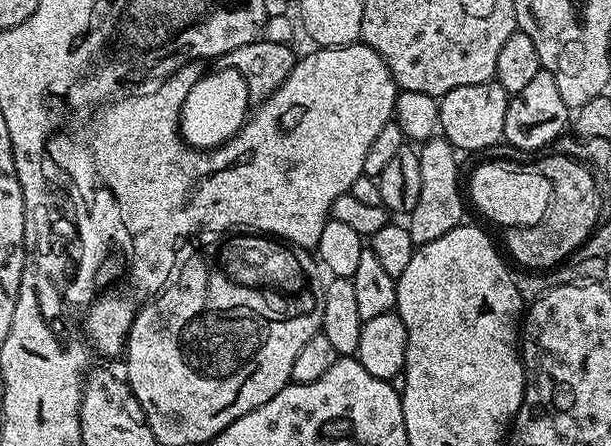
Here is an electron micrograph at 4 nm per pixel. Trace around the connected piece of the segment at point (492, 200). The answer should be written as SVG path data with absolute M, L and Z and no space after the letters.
M486 161L474 169L470 177L470 189L468 185L468 197L474 200L474 205L490 221L495 221L501 227L513 227L516 225L535 225L546 218L546 212L550 210L552 199L552 187L550 180L537 168L529 169L526 165L513 165L510 161Z

